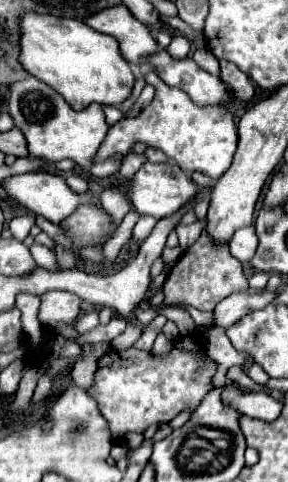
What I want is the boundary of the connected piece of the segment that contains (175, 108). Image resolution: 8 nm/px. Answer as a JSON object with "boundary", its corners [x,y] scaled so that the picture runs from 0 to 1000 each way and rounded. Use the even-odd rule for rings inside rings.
{"boundary":[[[545,154],[503,158],[510,174],[538,183],[531,212],[476,241],[441,245],[378,266],[337,336],[358,336],[385,320],[441,320],[469,295],[497,295],[524,307],[566,311],[642,357],[705,357],[753,373],[795,344],[823,307],[823,261],[809,241],[774,220],[684,220],[622,183],[580,178]]]}

